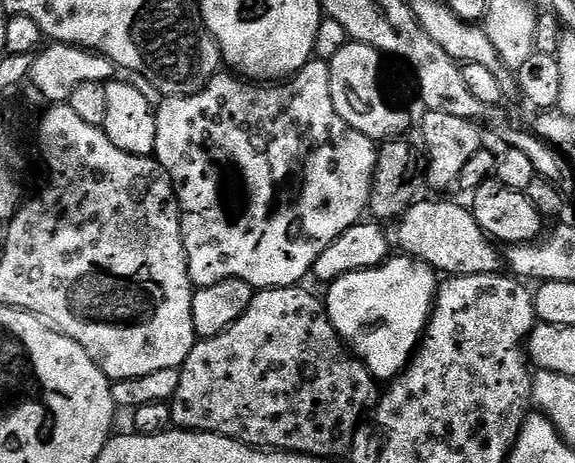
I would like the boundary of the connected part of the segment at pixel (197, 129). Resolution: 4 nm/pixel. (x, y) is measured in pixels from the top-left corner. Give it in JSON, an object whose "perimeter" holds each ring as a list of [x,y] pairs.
{"perimeter":[[[311,60],[299,73],[283,83],[253,83],[236,75],[217,75],[200,93],[189,97],[164,97],[156,110],[157,163],[170,175],[176,188],[176,201],[180,204],[180,222],[184,232],[184,246],[188,256],[188,274],[196,289],[206,289],[223,281],[245,281],[253,290],[291,289],[299,286],[304,276],[313,272],[316,260],[326,247],[334,243],[346,230],[365,216],[368,197],[372,193],[372,181],[376,177],[378,160],[377,142],[371,141],[338,115],[330,91],[331,64],[327,61]]]}

